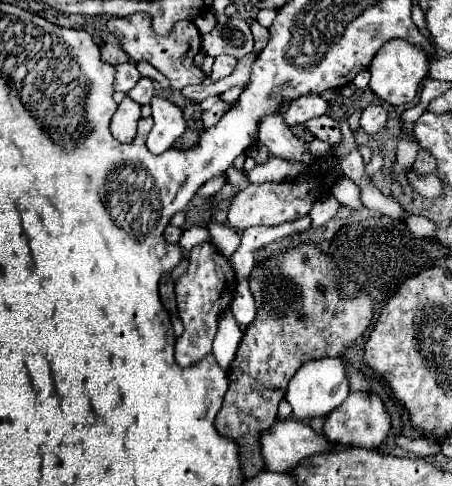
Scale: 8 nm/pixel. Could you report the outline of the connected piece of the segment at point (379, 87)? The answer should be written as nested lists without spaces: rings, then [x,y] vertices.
[[[387,41],[387,45],[383,45],[383,49],[375,55],[375,59],[369,67],[369,71],[371,71],[369,87],[379,99],[383,99],[391,105],[411,103],[419,91],[423,77],[427,75],[427,65],[429,65],[429,59],[419,47],[415,47],[407,41]]]

